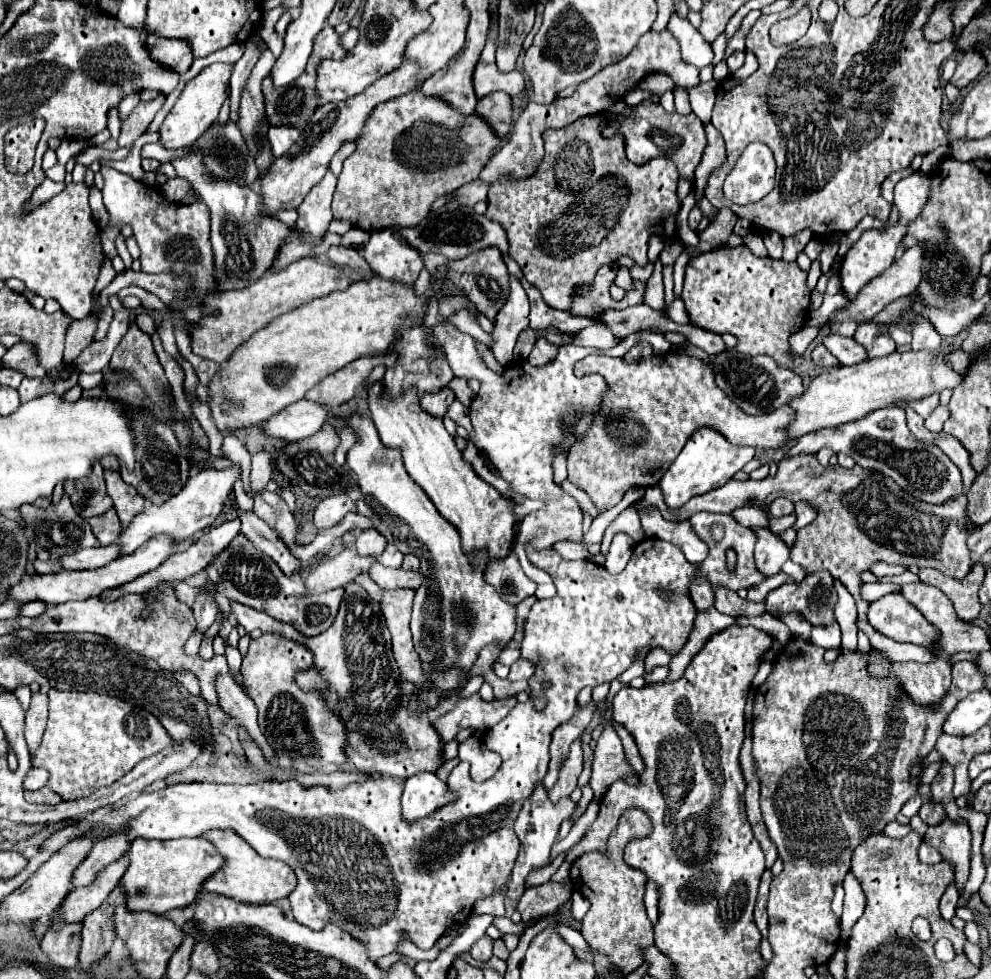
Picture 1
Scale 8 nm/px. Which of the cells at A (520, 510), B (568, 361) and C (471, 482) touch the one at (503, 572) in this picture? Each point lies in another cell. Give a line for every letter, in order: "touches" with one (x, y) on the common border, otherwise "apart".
A: apart
B: touches (525, 573)
C: touches (499, 558)

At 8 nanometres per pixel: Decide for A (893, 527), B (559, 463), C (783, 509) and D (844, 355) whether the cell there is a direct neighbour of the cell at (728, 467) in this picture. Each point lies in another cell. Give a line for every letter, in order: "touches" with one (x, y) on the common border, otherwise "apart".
A: touches (689, 498)
B: apart
C: apart
D: apart

